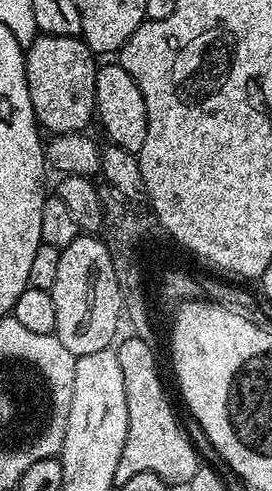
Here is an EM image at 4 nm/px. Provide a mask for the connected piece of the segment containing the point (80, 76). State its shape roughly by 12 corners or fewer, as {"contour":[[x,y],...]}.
{"contour":[[82,36],[26,46],[35,119],[81,133],[95,112],[96,54]]}

